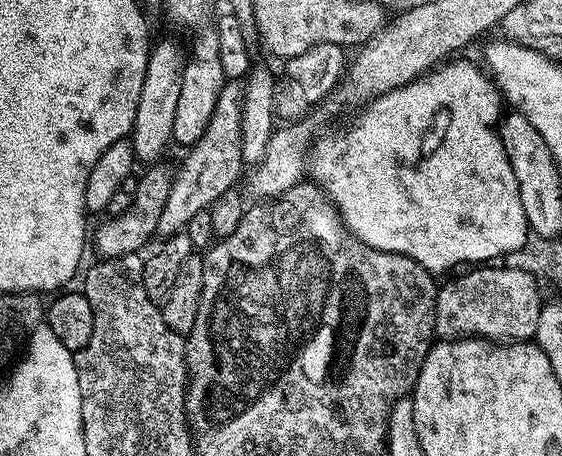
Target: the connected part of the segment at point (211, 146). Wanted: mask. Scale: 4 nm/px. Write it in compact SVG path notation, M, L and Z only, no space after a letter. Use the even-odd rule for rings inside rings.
M245 79L226 80L213 109L213 116L205 133L186 153L183 165L176 170L174 185L170 188L168 202L157 222L155 236L138 248L137 256L143 263L148 262L162 252L164 243L179 232L184 232L193 216L208 210L217 197L234 188L237 179L244 172L242 161L242 107L246 98Z

